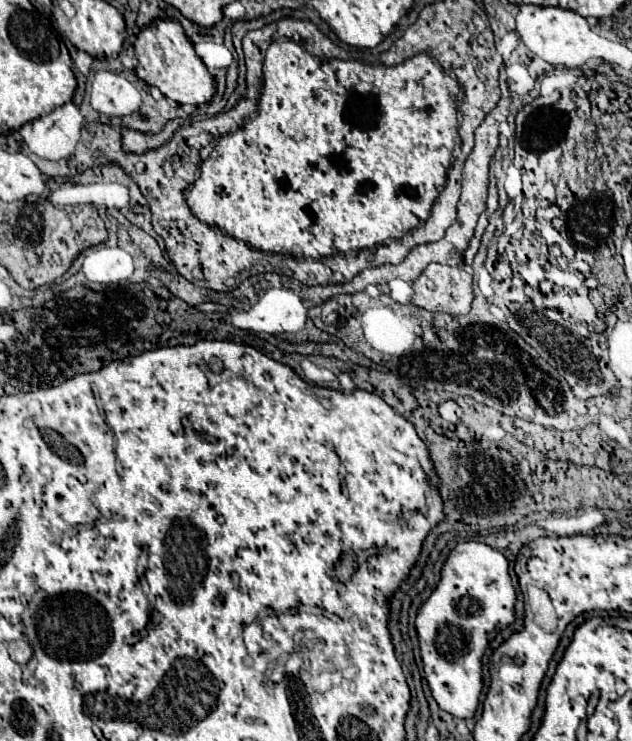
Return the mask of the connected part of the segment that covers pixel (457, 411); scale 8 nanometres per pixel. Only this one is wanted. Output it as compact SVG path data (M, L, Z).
M444 400L444 402L438 404L438 414L440 414L446 422L456 424L456 422L460 422L460 418L462 418L462 408L460 408L454 400Z

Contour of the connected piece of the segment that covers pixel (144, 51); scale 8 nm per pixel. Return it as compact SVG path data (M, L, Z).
M156 20L150 26L146 26L136 42L136 76L144 80L150 86L156 86L166 98L178 102L178 104L194 104L202 106L208 104L216 92L214 78L206 70L204 62L194 54L194 46L184 34L184 28L176 20Z

